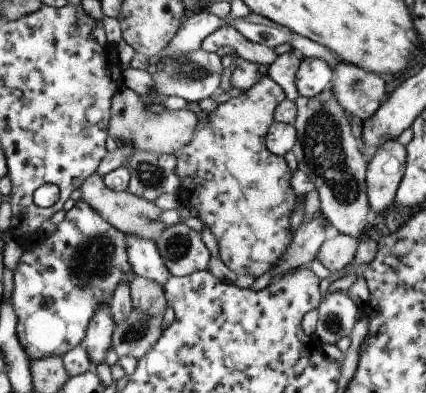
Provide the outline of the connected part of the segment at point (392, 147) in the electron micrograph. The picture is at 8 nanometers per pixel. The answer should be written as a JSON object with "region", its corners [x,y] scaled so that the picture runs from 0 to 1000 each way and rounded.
{"region":[[[923,354],[899,361],[859,417],[859,501],[871,550],[890,552],[925,514],[951,415],[951,374]]]}

